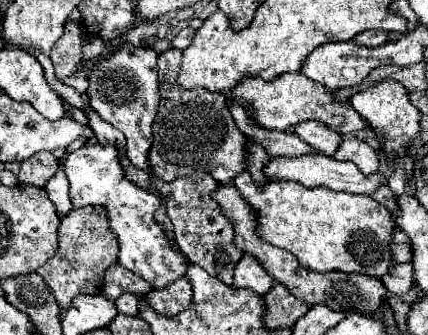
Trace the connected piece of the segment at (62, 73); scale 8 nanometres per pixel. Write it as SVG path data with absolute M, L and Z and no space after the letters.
M68 21L62 39L58 39L54 51L50 53L58 79L66 79L78 71L82 63L82 43L84 43L82 25L76 21Z

